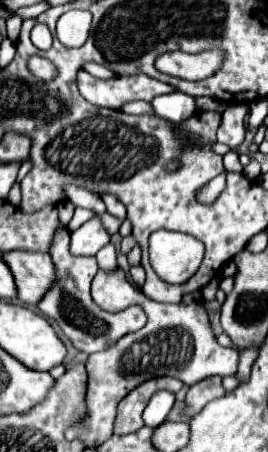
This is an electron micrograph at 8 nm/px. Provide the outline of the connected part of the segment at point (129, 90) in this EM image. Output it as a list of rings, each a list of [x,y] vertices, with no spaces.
[[[85,70],[77,76],[77,86],[81,96],[101,108],[121,108],[125,102],[131,100],[145,100],[151,102],[151,98],[159,94],[173,92],[173,86],[157,82],[153,78],[147,78],[145,74],[137,76],[117,76],[113,80],[99,80]]]

